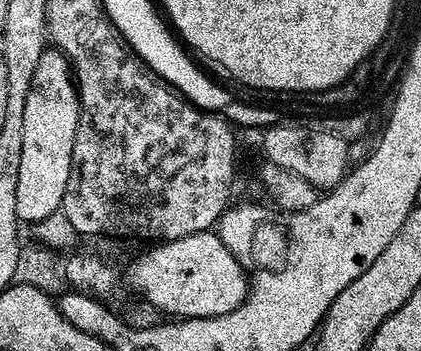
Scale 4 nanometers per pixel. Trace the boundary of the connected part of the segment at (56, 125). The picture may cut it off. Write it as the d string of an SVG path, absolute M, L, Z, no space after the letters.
M46 48L36 63L31 87L24 104L24 130L21 145L20 176L17 177L16 216L19 223L37 224L59 213L68 188L68 176L72 172L72 148L76 140L76 128L80 120L78 88L70 61L57 48Z

